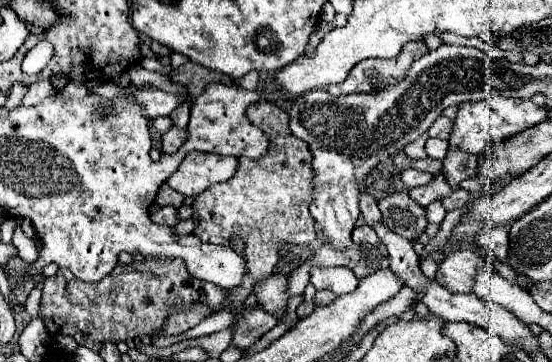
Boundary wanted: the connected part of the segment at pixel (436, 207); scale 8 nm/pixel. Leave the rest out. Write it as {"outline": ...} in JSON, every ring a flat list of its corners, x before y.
{"outline":[[434,201,432,205,426,207,426,217,430,223,440,223,444,219,444,213,446,213,446,209,442,207,440,201]]}

